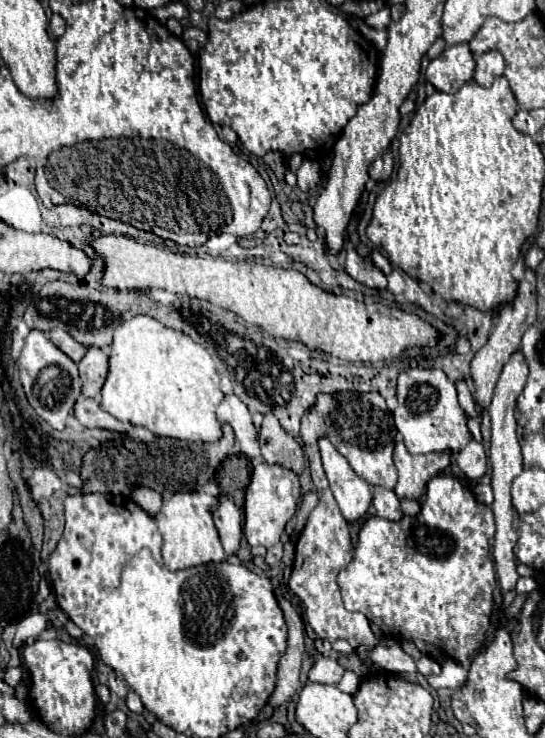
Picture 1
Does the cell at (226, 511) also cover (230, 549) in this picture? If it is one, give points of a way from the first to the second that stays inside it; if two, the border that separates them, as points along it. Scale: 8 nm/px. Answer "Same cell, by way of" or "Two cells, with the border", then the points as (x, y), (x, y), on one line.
Same cell, by way of (230, 530)

